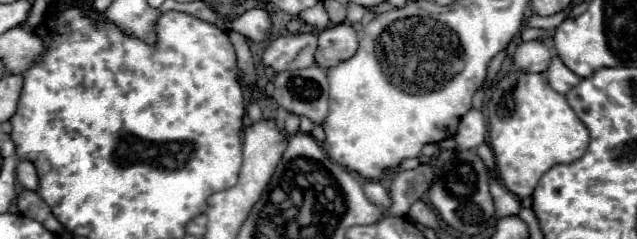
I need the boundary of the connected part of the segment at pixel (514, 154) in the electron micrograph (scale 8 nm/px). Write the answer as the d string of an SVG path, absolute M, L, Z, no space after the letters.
M502 72L490 92L488 120L498 176L518 198L532 196L536 182L552 166L578 160L590 140L586 126L568 106L564 94L554 92L542 74Z

